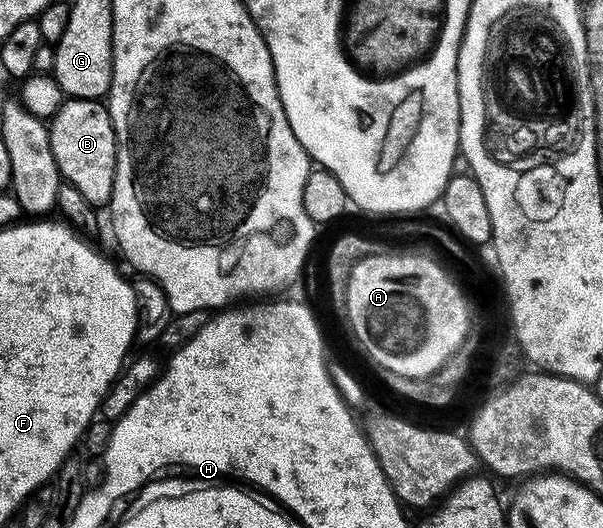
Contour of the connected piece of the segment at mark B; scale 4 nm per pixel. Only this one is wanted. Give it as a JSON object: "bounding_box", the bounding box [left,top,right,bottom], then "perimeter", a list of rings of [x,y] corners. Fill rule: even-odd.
{"bounding_box":[48,99,118,207],"perimeter":[[[66,99],[58,109],[58,114],[49,122],[48,128],[52,139],[52,155],[56,155],[63,182],[74,187],[93,207],[105,206],[114,190],[114,172],[118,170],[118,144],[109,108],[101,100]]]}

